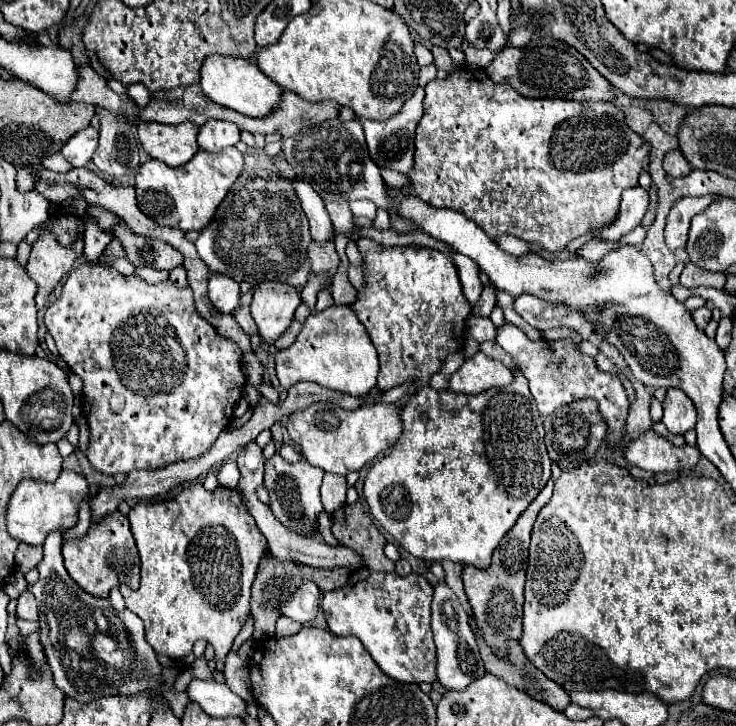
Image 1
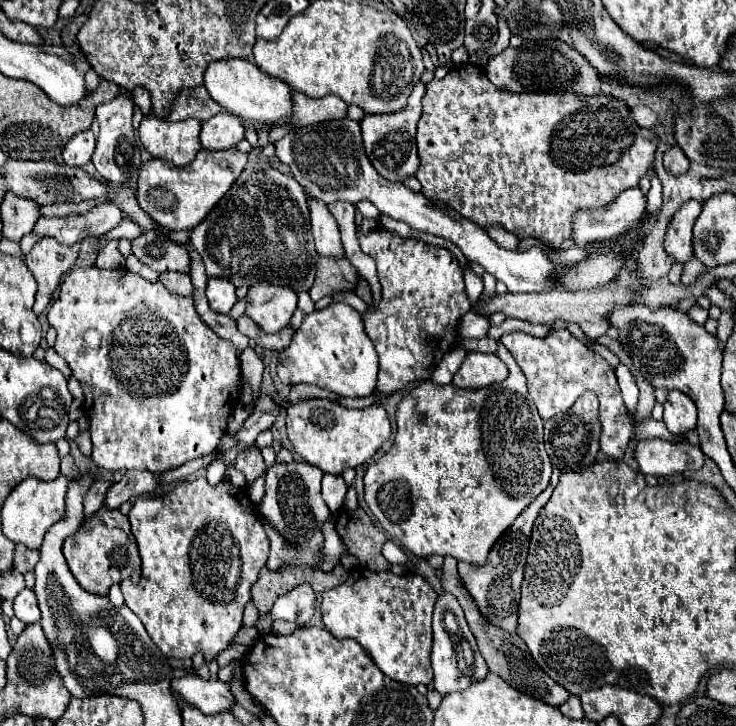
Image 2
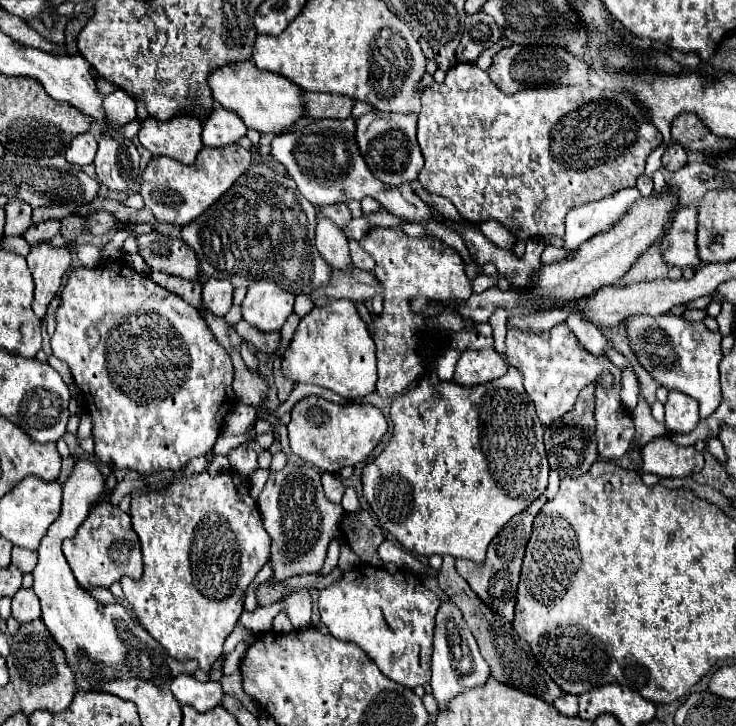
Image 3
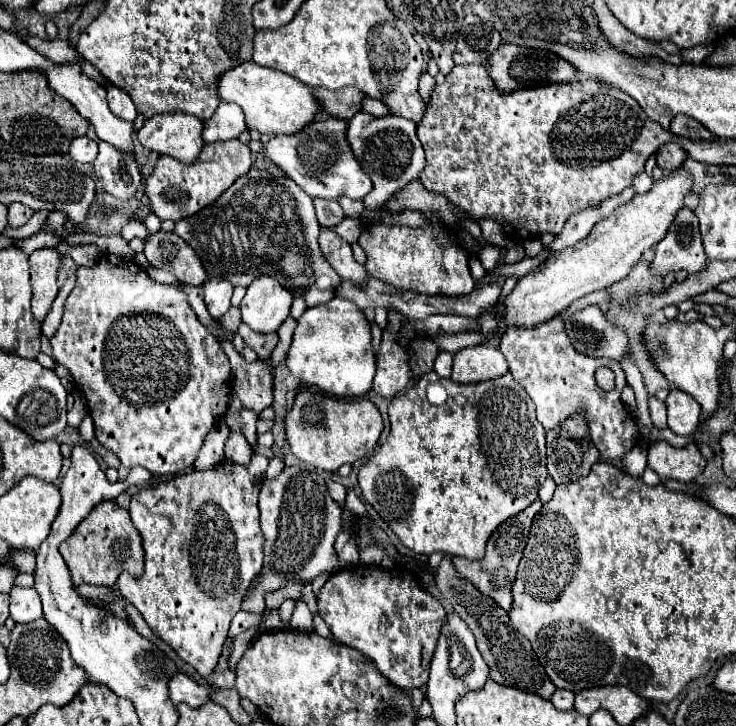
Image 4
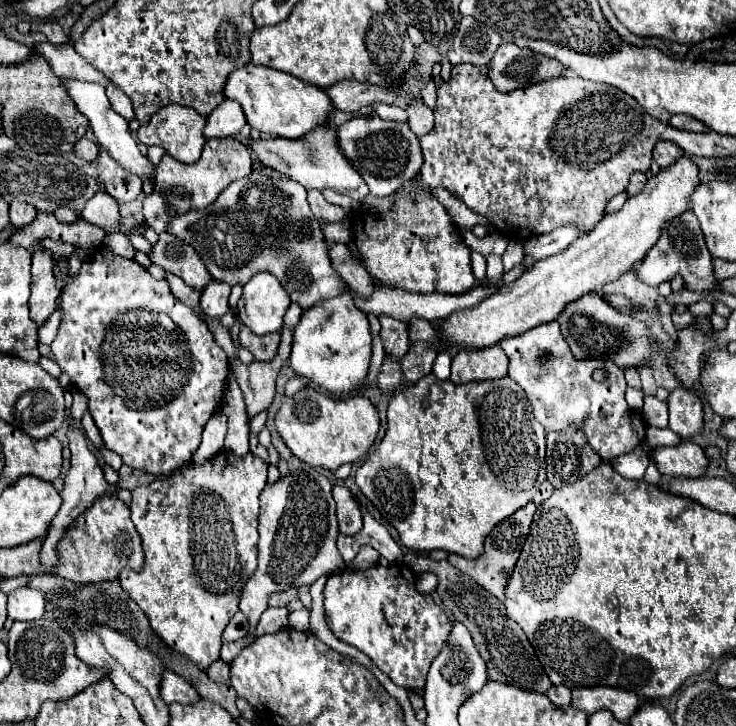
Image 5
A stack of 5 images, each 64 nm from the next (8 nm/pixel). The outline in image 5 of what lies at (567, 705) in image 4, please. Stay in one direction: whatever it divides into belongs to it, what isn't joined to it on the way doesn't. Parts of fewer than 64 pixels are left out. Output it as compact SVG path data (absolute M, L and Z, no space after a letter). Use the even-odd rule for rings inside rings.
M552 686L548 688L546 696L558 706L558 708L564 708L570 704L570 690L566 686Z

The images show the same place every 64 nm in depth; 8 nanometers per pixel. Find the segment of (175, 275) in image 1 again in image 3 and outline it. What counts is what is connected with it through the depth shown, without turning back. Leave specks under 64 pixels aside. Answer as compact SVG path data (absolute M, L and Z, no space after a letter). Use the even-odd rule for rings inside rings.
M156 270L150 272L150 278L156 284L160 284L160 286L176 292L178 296L182 296L194 308L198 308L198 310L204 308L202 306L202 284L200 282L188 282L184 278L178 278L178 276L172 276L172 274L166 274L166 272L156 272Z

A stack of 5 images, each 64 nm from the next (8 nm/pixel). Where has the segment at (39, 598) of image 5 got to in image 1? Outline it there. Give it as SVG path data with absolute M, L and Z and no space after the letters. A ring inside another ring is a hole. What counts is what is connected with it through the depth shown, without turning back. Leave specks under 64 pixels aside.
M26 590L18 596L18 606L16 606L16 616L22 620L38 620L38 610L36 610L36 600L34 596Z

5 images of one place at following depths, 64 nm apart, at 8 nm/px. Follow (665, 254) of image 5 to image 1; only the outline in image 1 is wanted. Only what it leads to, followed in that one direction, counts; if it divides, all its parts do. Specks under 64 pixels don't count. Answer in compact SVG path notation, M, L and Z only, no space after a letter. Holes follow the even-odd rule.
M702 196L702 198L682 198L674 204L674 208L668 214L666 222L666 246L674 252L678 248L686 246L688 240L688 230L690 230L690 220L704 212L710 202L714 202L718 196Z

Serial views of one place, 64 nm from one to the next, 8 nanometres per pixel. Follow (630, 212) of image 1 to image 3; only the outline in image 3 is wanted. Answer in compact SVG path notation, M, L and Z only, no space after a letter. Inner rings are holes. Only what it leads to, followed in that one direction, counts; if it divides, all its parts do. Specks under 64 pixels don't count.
M624 188L614 196L606 196L598 202L590 202L578 206L566 216L566 234L564 234L564 250L574 250L594 234L606 232L612 228L620 216L638 200L638 188Z

